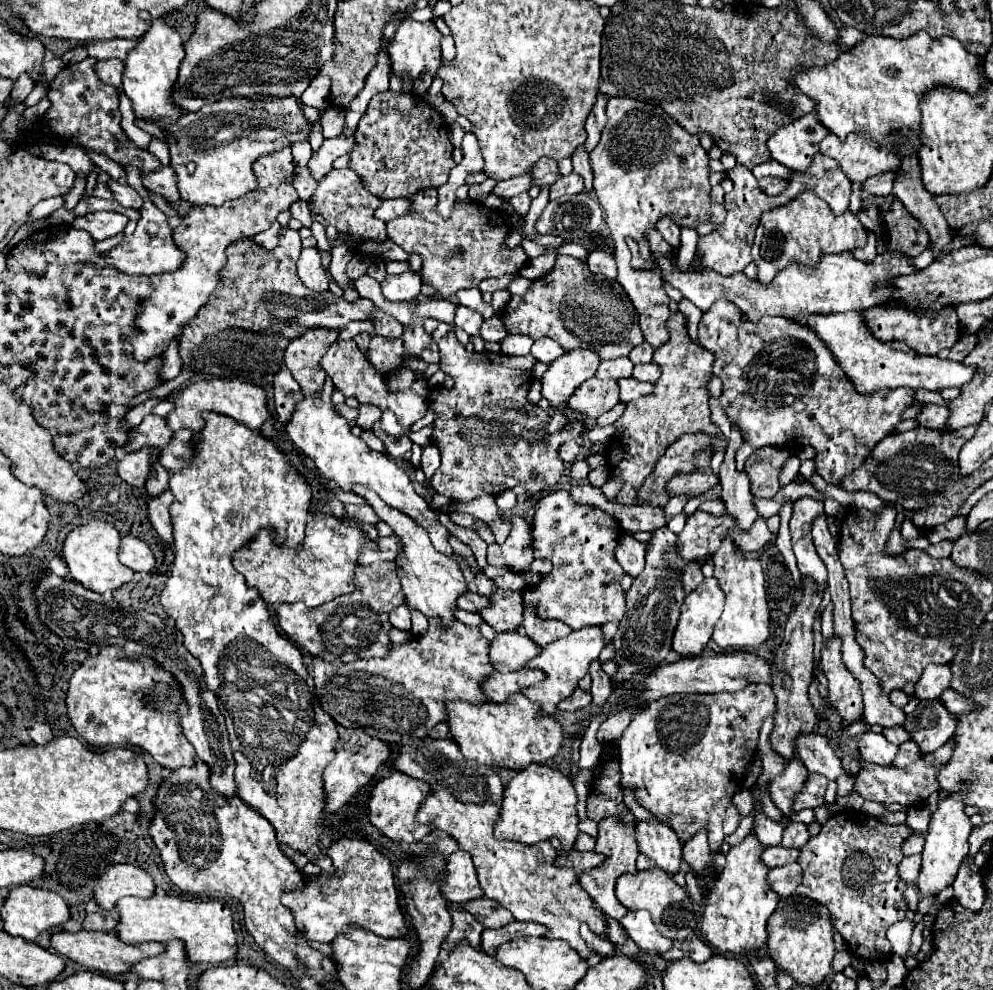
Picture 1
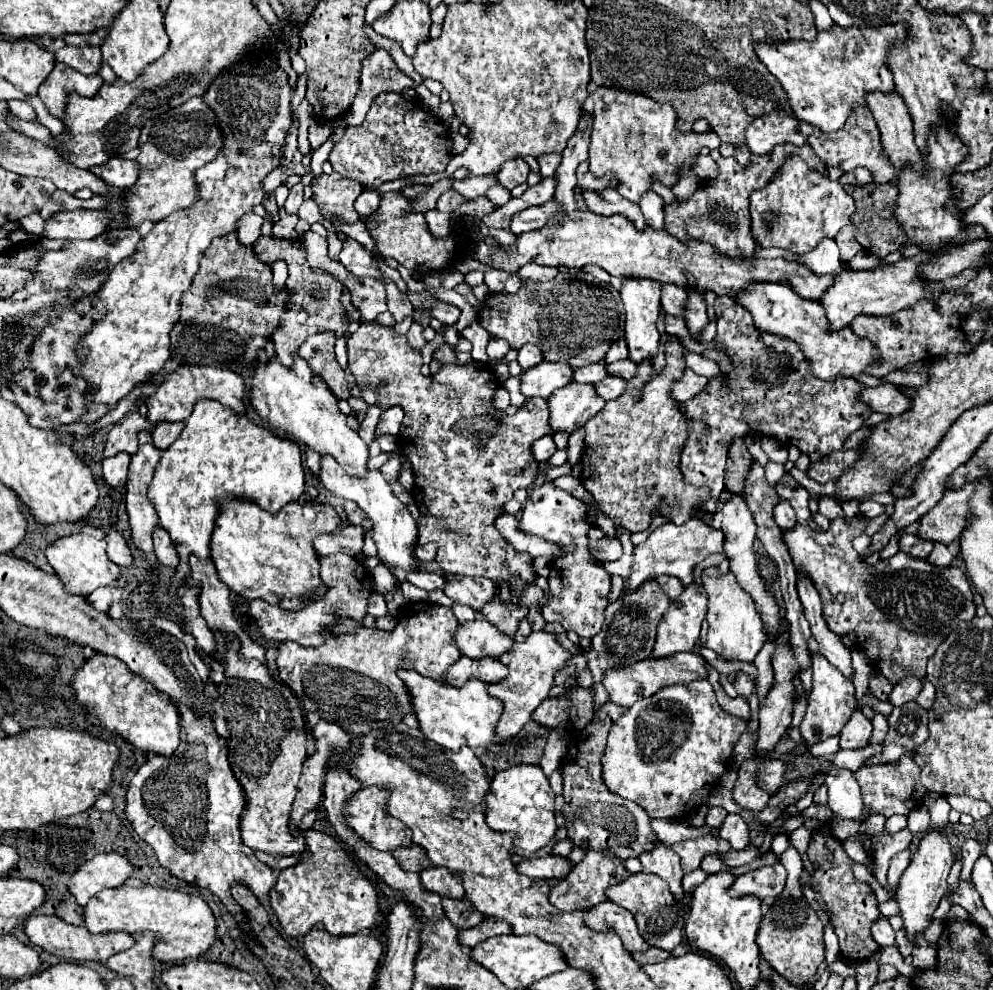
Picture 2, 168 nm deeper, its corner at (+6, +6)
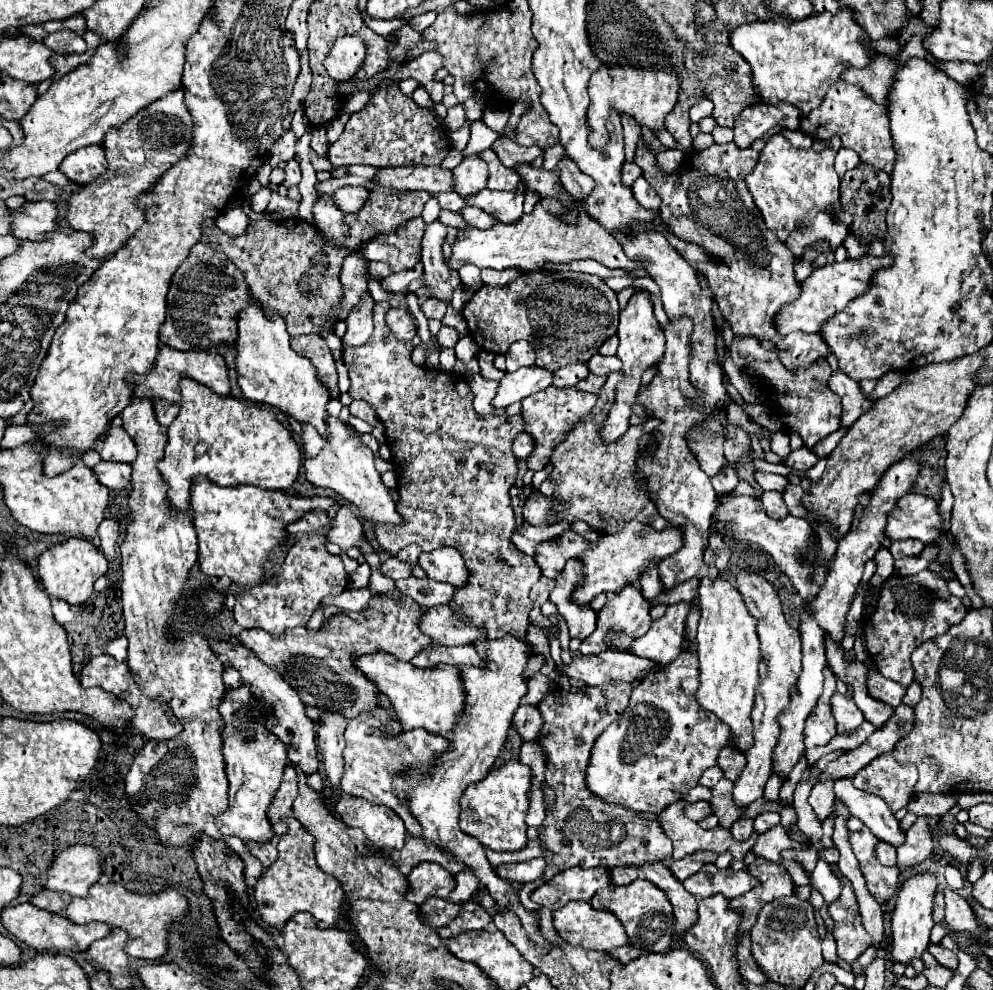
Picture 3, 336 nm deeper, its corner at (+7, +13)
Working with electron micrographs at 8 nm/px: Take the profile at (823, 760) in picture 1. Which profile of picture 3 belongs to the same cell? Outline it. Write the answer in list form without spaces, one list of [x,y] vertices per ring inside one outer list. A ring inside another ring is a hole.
[[[849,778],[835,780],[835,796],[841,798],[851,816],[857,816],[879,840],[895,848],[905,842],[905,832],[899,828],[899,820],[891,814],[885,800],[857,790]]]

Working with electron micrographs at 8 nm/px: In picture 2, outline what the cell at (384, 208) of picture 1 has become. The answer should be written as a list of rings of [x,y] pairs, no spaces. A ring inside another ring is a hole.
[[[364,189],[362,195],[356,199],[354,207],[356,207],[356,211],[358,211],[362,217],[368,217],[368,215],[372,215],[372,213],[378,209],[380,199],[382,199],[380,193],[370,191],[370,189]]]

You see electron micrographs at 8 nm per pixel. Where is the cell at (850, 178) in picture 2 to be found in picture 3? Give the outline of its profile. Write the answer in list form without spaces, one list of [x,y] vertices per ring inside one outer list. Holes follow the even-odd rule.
[[[839,148],[837,152],[837,158],[835,158],[835,170],[839,176],[843,176],[847,170],[853,170],[857,164],[859,164],[859,156],[851,150],[851,148]]]

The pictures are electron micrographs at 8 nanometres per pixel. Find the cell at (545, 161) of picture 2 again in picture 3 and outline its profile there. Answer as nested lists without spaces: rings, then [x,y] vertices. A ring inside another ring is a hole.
[[[509,136],[497,138],[491,148],[497,152],[499,160],[501,160],[507,168],[513,168],[513,166],[519,164],[519,162],[533,162],[537,156],[543,154],[543,148],[539,148],[539,146],[529,146],[529,148],[519,146],[519,144],[517,144],[513,138],[509,138]]]

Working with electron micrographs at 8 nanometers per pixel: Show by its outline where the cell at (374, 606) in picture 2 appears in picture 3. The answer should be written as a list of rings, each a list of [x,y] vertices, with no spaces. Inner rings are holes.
[[[363,588],[363,590],[345,590],[343,594],[339,594],[339,596],[327,596],[325,600],[321,600],[321,604],[319,604],[319,608],[323,606],[329,606],[329,604],[335,604],[335,606],[339,606],[339,608],[345,608],[345,610],[363,610],[365,606],[367,606],[367,602],[369,602],[369,598],[371,598],[371,592],[367,590],[367,588]]]

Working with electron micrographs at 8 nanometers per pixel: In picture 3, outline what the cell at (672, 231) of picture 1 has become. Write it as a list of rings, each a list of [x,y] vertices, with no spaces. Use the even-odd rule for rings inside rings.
[[[641,176],[635,180],[633,184],[633,196],[637,198],[637,202],[643,206],[643,208],[649,208],[653,212],[659,212],[659,204],[661,204],[661,198],[657,196],[657,192],[651,188],[651,184]]]

